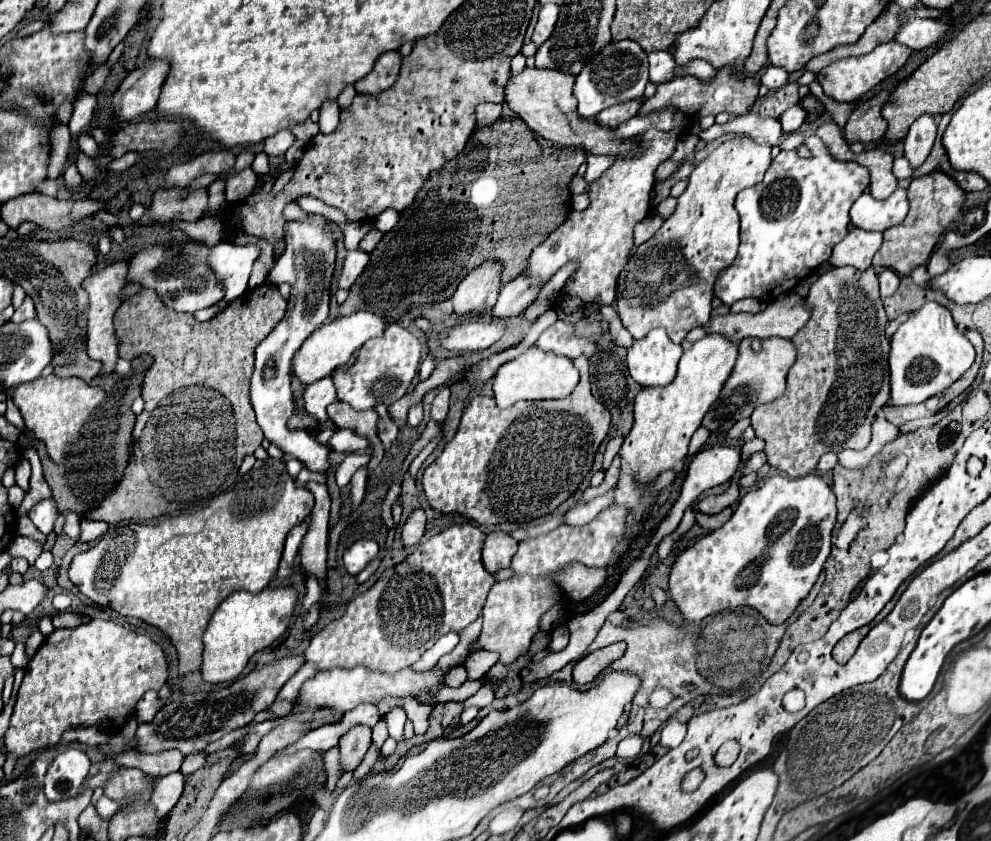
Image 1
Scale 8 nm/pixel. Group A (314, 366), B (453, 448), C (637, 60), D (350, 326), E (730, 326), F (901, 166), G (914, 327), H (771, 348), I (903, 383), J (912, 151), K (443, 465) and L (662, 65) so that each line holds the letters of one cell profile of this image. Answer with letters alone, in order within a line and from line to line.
A D
B K
C
E
F
G I
H
J
L

